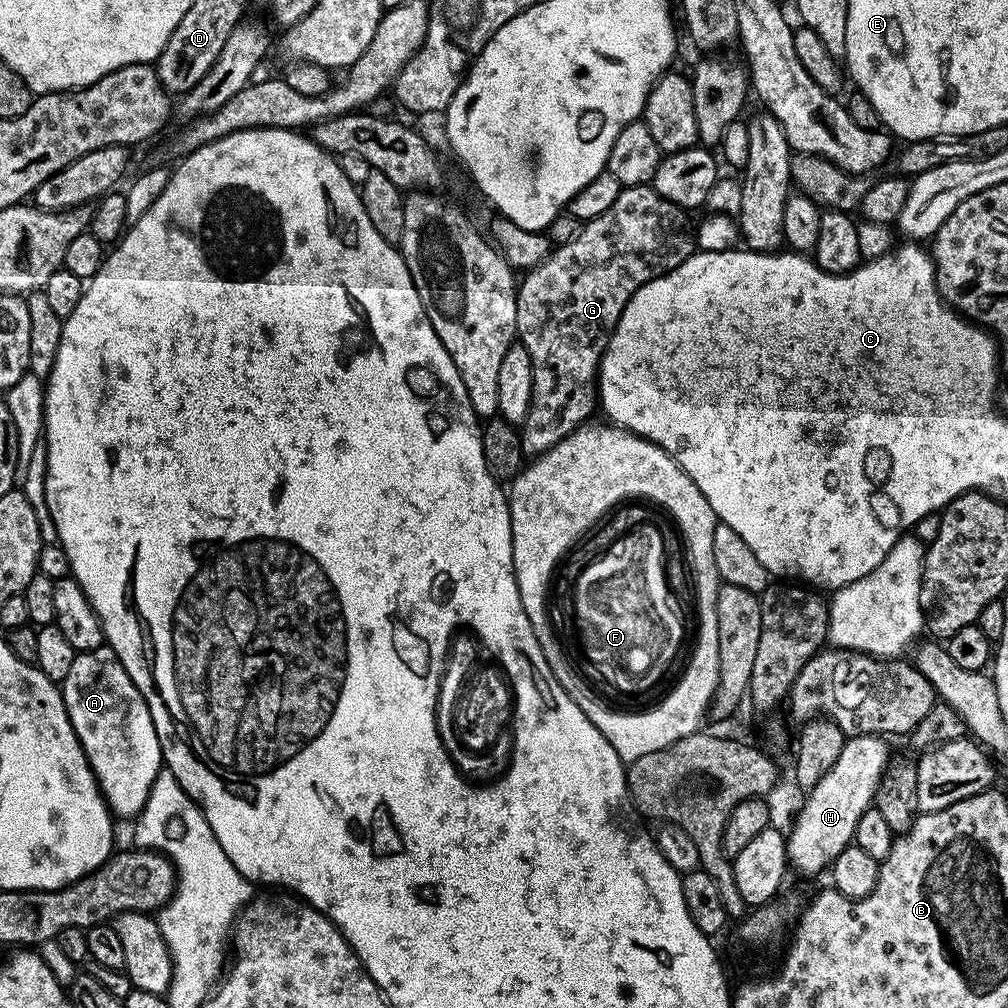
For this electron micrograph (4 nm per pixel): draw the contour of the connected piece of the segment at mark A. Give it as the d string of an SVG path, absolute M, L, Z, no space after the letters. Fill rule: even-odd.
M105 646L89 652L77 652L74 666L70 666L70 674L66 674L62 682L62 691L68 717L74 726L74 734L96 776L96 784L104 796L104 803L108 805L113 817L139 816L146 806L150 786L154 786L154 778L164 764L164 755L158 742L158 730L154 730L154 718L150 718L150 710L138 686L134 686L130 674L126 674L114 650Z

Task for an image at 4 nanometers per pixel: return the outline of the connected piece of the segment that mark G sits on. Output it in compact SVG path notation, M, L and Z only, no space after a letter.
M639 184L633 188L621 187L618 198L614 198L614 202L610 205L610 210L606 210L606 214L598 214L598 218L587 221L581 227L580 233L574 238L570 238L570 242L553 247L552 253L537 268L523 273L524 280L522 276L516 289L516 335L518 342L522 346L526 346L526 354L530 354L530 362L534 370L530 410L520 432L520 448L524 451L525 457L535 458L544 452L549 452L554 446L558 446L558 442L562 442L562 438L569 436L575 428L581 427L591 417L588 415L592 410L594 412L597 409L600 363L604 352L608 349L608 339L612 337L612 333L616 331L618 322L622 318L622 310L626 310L630 298L634 298L636 291L642 286L646 286L646 282L664 276L670 270L682 266L682 262L686 262L686 258L694 251L694 228L691 223L688 225L688 216L689 213L685 209L678 207L677 204L666 198L662 198L656 193L655 188L647 184Z

